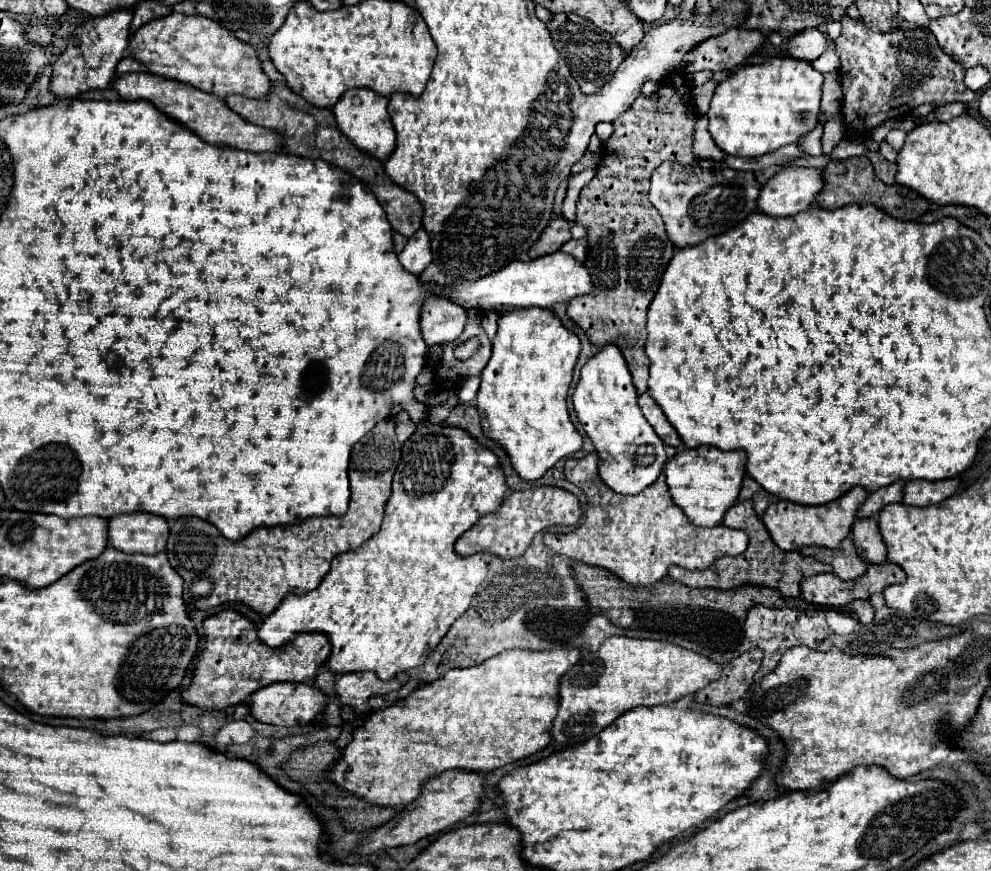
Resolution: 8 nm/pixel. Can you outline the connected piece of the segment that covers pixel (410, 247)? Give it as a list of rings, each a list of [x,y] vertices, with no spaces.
[[[421,228],[415,236],[407,240],[407,246],[399,254],[399,262],[405,272],[419,276],[429,264],[431,264],[431,248],[429,248],[429,236]]]

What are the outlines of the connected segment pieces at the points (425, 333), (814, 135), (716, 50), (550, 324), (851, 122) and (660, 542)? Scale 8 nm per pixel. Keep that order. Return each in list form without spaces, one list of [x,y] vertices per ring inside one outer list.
[[[441,296],[427,298],[419,314],[421,336],[427,342],[427,346],[453,342],[463,332],[465,318],[465,310],[455,302]]]
[[[821,128],[819,130],[811,130],[811,132],[807,132],[807,138],[803,136],[803,138],[799,138],[799,142],[797,142],[797,146],[801,146],[809,156],[819,156],[819,154],[823,154],[821,152]]]
[[[731,28],[721,36],[709,38],[687,52],[681,64],[681,70],[731,70],[739,66],[747,56],[755,54],[765,42],[765,36],[757,30]]]
[[[515,308],[515,310],[507,310],[505,314],[501,314],[499,318],[499,328],[497,328],[497,336],[493,340],[493,354],[491,354],[491,360],[487,362],[487,366],[483,368],[481,372],[481,386],[479,386],[479,392],[477,392],[477,410],[479,410],[479,416],[483,418],[481,420],[481,428],[483,428],[483,434],[487,438],[491,438],[495,444],[499,444],[509,460],[511,460],[511,466],[513,470],[517,472],[517,476],[525,482],[535,482],[539,480],[549,468],[553,468],[561,458],[567,458],[567,456],[573,456],[575,452],[581,450],[581,434],[575,430],[575,426],[571,424],[569,420],[569,412],[567,412],[567,392],[569,392],[569,386],[571,386],[571,378],[573,378],[573,366],[577,362],[577,356],[579,356],[579,350],[581,350],[581,342],[579,338],[561,326],[559,318],[555,318],[549,310],[543,310],[543,308],[535,308],[533,312],[523,312],[521,308]]]
[[[843,16],[841,36],[835,40],[835,48],[841,60],[841,68],[839,68],[839,80],[843,90],[841,116],[847,134],[873,130],[891,118],[897,120],[907,118],[917,106],[927,102],[943,106],[949,102],[971,102],[975,98],[975,92],[963,84],[963,76],[965,76],[963,66],[955,66],[955,62],[947,58],[943,50],[939,50],[939,44],[935,42],[935,36],[929,30],[917,28],[917,30],[899,30],[895,34],[883,34],[867,28],[861,20]]]
[[[591,452],[585,458],[569,458],[565,462],[565,478],[579,486],[587,496],[587,510],[583,524],[569,534],[549,534],[545,544],[561,556],[579,560],[589,566],[599,566],[623,582],[633,586],[649,586],[667,576],[669,566],[681,566],[685,570],[709,568],[721,556],[739,556],[747,548],[747,534],[731,530],[723,524],[713,528],[699,528],[687,520],[685,514],[671,502],[665,474],[661,474],[655,486],[643,490],[643,494],[623,496],[607,490],[597,476],[597,454]]]

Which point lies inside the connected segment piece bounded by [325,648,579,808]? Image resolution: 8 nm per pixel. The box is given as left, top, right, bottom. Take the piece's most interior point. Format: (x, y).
(477, 719)

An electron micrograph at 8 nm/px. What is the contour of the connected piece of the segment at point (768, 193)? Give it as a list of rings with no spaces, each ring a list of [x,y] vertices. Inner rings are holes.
[[[783,168],[761,188],[757,208],[773,218],[799,214],[813,206],[819,186],[823,186],[823,182],[819,182],[817,168]]]

